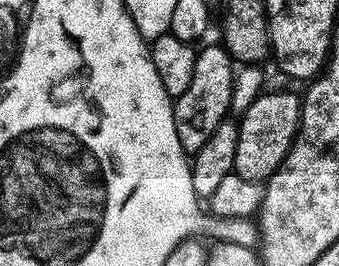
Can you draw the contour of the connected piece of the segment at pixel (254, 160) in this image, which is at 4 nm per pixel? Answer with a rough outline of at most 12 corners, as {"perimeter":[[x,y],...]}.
{"perimeter":[[264,91],[238,119],[234,173],[266,183],[299,135],[302,101]]}

